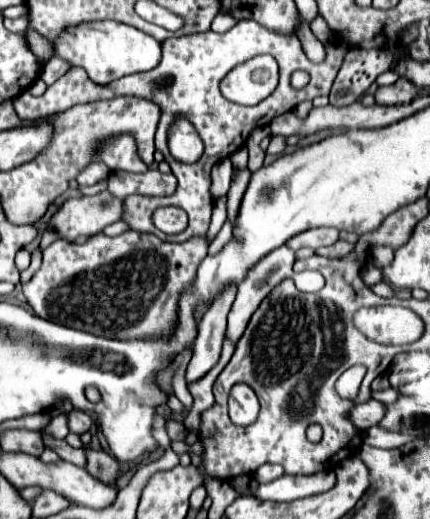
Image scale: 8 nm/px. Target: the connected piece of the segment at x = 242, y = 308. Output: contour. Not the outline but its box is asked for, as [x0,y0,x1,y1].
[226,246,296,342]

